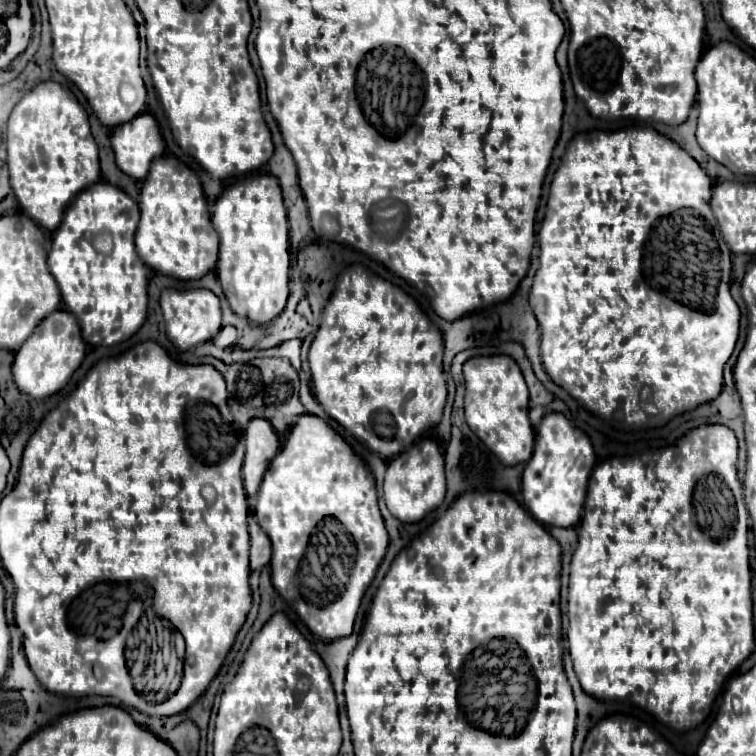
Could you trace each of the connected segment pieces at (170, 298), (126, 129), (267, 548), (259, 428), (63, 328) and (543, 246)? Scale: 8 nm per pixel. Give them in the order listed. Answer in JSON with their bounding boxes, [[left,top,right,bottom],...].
[[161,290,221,350],[111,114,165,180],[249,520,271,570],[243,418,279,498],[13,310,85,400],[529,128,739,426]]

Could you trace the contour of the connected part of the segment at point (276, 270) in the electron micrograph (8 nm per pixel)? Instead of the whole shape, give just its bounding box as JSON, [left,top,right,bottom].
[213,174,289,324]

